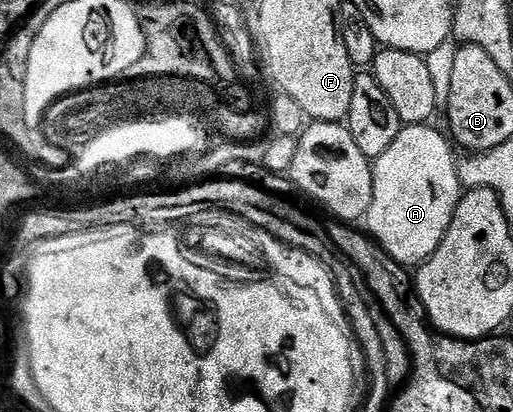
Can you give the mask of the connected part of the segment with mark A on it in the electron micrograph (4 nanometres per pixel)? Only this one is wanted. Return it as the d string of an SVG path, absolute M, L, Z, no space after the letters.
M430 124L400 128L397 139L389 143L382 155L374 158L371 170L373 199L365 218L365 225L371 228L370 236L383 246L393 260L404 267L418 267L430 259L433 251L437 251L445 231L449 231L449 223L457 211L457 203L461 196L456 150L446 136L443 138L437 130L431 128Z

